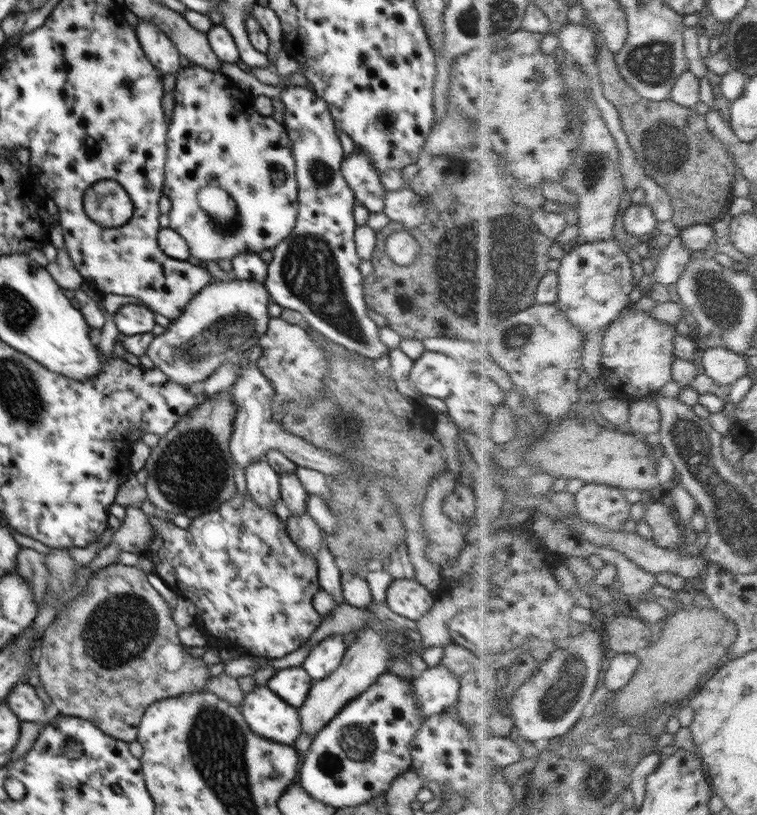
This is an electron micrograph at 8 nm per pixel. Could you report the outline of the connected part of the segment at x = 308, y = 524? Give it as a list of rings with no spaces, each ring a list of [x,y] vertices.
[[[304,510],[300,516],[290,516],[287,520],[288,536],[306,557],[314,557],[324,541],[323,532],[316,520]]]

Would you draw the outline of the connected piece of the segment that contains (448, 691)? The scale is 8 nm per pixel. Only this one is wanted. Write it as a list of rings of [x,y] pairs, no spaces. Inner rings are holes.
[[[436,666],[425,671],[424,679],[414,686],[416,696],[416,708],[420,708],[420,716],[426,718],[446,711],[446,706],[452,706],[459,697],[459,678],[456,675],[447,674],[443,666]]]

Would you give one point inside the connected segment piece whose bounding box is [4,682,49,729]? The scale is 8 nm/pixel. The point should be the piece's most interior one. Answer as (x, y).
(23, 700)

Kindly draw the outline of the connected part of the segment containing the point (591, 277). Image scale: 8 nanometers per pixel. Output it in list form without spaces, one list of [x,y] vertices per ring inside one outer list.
[[[618,238],[596,242],[581,240],[580,244],[561,260],[561,292],[558,304],[567,316],[587,333],[588,338],[616,322],[632,305],[632,292],[637,286],[634,272],[636,261],[635,254]]]

